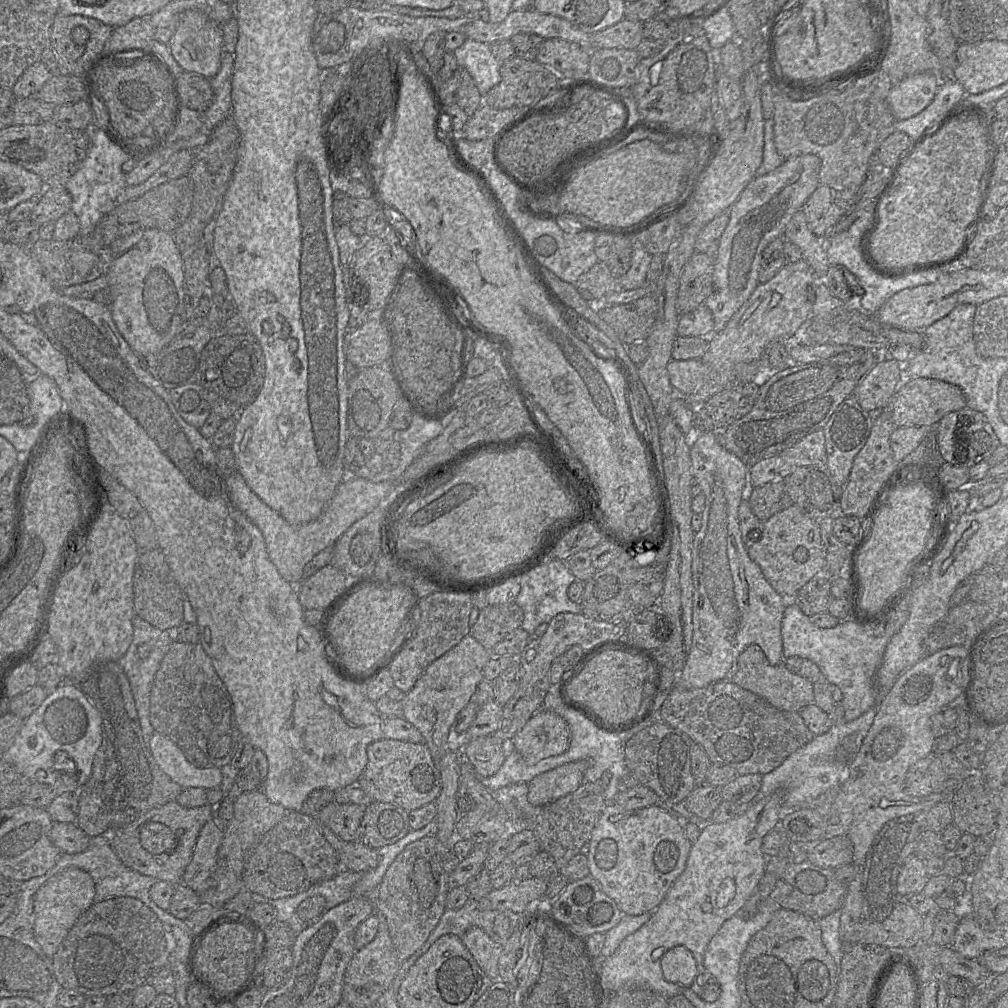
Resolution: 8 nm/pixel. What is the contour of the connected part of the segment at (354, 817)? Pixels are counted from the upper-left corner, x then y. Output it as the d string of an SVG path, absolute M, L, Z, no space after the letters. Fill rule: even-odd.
M331 801L315 817L320 825L329 827L345 842L356 841L358 829L367 805L340 804Z

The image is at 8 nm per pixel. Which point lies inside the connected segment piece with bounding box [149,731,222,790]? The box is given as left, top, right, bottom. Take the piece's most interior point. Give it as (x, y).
(169, 756)

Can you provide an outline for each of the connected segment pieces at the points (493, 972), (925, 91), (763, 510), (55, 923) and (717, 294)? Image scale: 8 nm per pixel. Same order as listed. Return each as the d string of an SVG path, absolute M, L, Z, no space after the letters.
M479 927L469 928L461 940L484 973L492 980L497 980L499 976L498 960L503 944L495 942Z
M935 73L915 74L892 86L888 105L896 121L906 120L922 112L933 101L936 91Z
M784 480L772 481L755 488L751 484L746 484L743 500L748 500L753 514L761 522L792 505Z
M69 867L48 879L33 900L34 936L43 953L53 958L60 944L81 915L94 903L95 883L86 871Z
M814 154L786 159L772 172L754 177L730 207L730 221L721 236L718 251L714 257L713 292L703 303L712 312L715 331L720 331L725 327L756 289L759 284L758 272L763 250L774 239L783 236L786 225L792 216L803 208L807 199L820 185L820 165L820 158Z

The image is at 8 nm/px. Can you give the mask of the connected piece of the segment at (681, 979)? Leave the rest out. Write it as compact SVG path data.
M685 946L668 950L661 960L663 977L683 987L691 986L697 975L697 963Z

